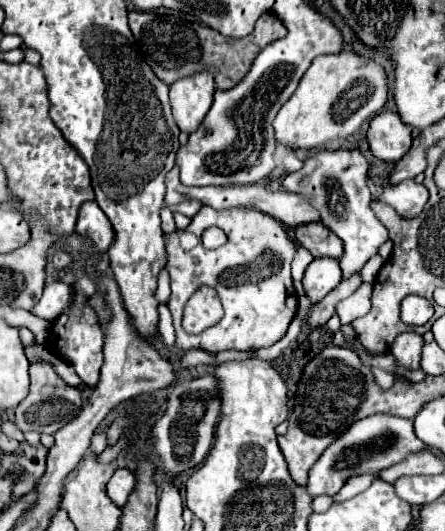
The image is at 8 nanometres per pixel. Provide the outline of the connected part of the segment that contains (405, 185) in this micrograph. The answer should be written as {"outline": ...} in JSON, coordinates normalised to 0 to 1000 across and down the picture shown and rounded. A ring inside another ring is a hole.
{"outline":[[[908,339],[903,347],[867,350],[854,377],[876,384],[899,407],[930,411],[948,399],[953,384],[962,380],[962,358],[953,347],[935,347],[930,339]]]}

